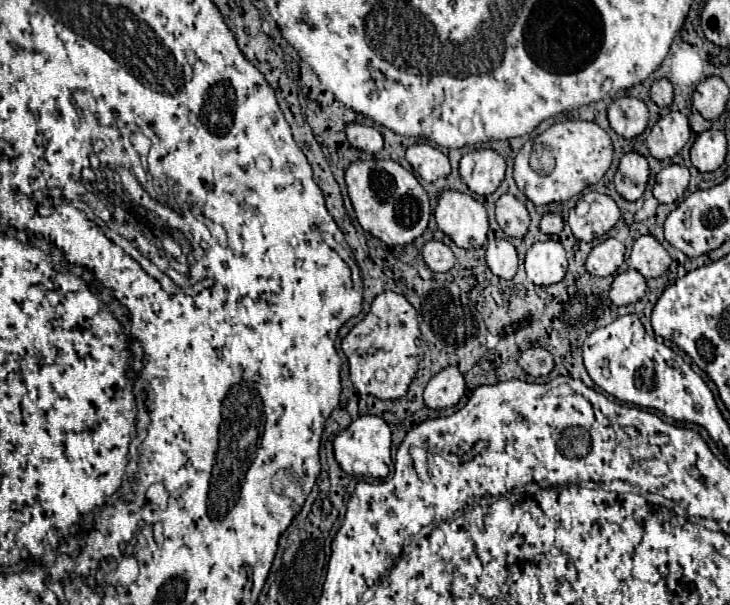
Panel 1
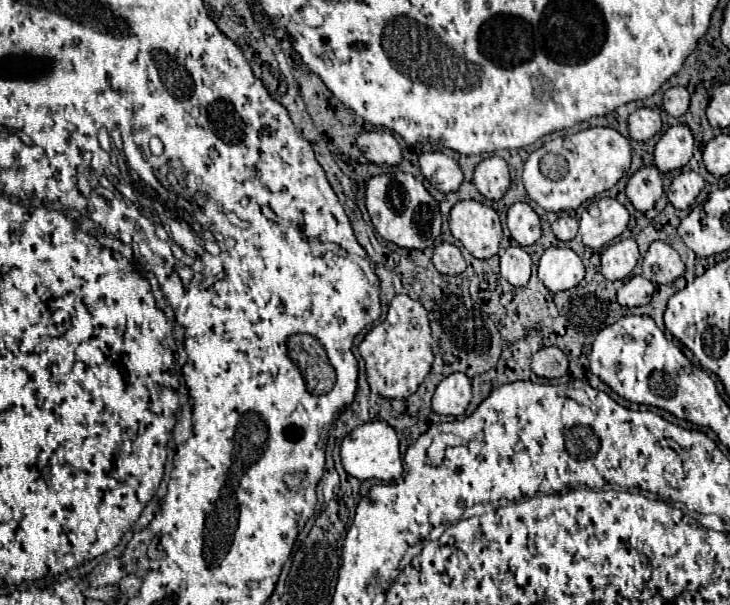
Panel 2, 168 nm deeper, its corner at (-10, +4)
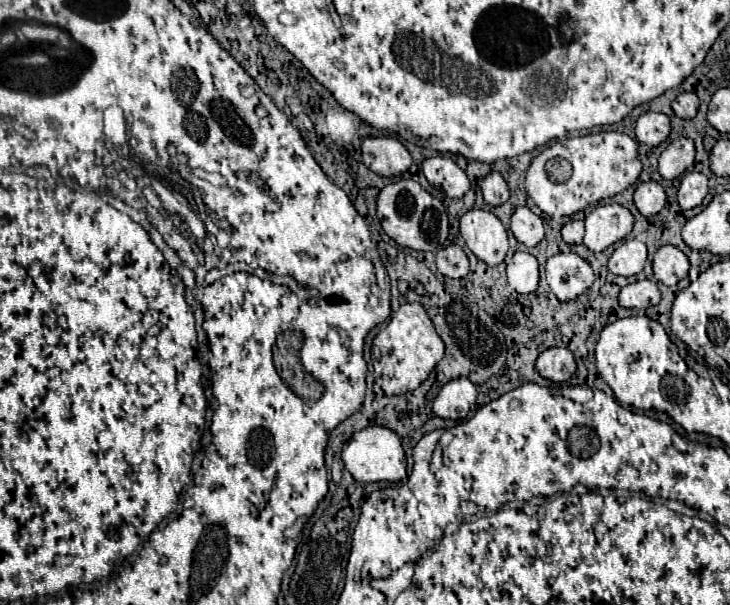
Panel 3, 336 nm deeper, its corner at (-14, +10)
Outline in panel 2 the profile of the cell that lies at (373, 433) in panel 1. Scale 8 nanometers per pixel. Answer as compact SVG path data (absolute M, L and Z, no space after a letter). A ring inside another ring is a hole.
M369 422L357 426L341 442L341 464L345 472L357 480L383 480L383 482L399 480L403 474L403 464L395 430L385 422Z

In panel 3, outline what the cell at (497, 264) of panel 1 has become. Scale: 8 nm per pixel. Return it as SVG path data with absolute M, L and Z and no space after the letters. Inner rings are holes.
M515 252L507 262L507 278L517 292L533 292L539 282L539 266L535 256L529 252Z

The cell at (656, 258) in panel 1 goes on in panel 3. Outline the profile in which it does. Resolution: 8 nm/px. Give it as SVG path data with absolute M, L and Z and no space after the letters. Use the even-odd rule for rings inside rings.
M661 246L653 256L653 272L665 286L675 286L689 272L689 258L677 246Z

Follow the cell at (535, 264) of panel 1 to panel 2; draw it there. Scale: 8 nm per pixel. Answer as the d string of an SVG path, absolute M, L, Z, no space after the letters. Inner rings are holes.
M549 248L539 260L539 280L551 292L565 292L585 278L585 266L571 248Z

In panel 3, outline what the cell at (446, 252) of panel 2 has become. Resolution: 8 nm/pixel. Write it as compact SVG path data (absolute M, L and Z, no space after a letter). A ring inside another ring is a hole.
M457 244L441 248L435 260L437 260L437 270L447 278L463 278L469 272L469 260L463 248Z

